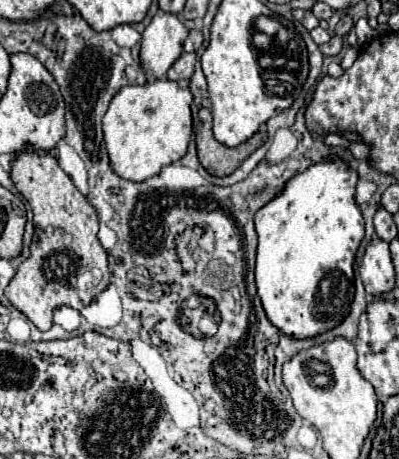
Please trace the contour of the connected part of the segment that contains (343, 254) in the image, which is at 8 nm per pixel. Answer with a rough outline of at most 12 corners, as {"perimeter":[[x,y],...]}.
{"perimeter":[[357,172],[295,174],[255,214],[257,294],[289,338],[339,326]]}

